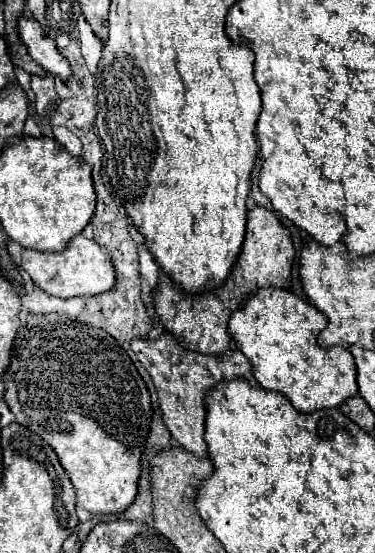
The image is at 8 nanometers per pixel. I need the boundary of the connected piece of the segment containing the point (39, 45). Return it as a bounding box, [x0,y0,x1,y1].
[16,17,70,81]

